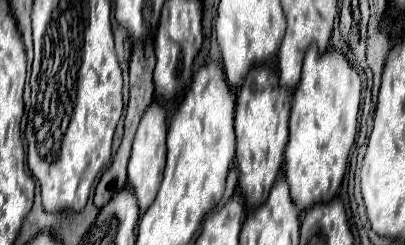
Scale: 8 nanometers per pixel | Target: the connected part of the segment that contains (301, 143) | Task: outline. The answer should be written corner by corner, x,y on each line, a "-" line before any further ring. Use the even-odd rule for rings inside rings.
309,47
305,53
301,83
293,95
289,143
285,149
285,177
291,187
291,199
299,211
335,197
343,181
349,151
357,133
359,99
361,77
349,65
345,55
327,49
317,57
315,47

